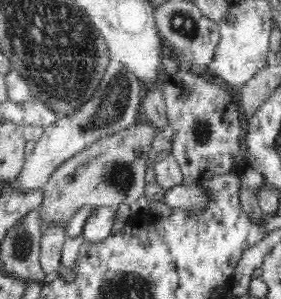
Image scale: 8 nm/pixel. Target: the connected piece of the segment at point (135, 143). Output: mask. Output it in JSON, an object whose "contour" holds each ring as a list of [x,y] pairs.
{"contour":[[[141,119],[134,127],[118,133],[107,133],[97,143],[93,143],[77,156],[73,156],[71,160],[67,160],[42,187],[45,191],[45,202],[40,207],[43,222],[63,221],[67,224],[72,215],[84,205],[89,205],[92,208],[102,205],[116,209],[120,204],[131,205],[135,203],[144,194],[144,189],[151,179],[151,160],[152,156],[156,155],[153,143],[157,132],[159,130],[153,127],[150,122]]]}

